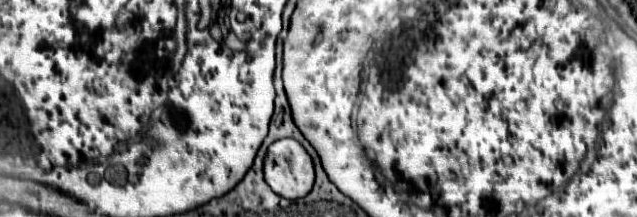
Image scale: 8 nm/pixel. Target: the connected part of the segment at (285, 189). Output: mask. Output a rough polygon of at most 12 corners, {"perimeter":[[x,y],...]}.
{"perimeter":[[294,138],[276,140],[264,180],[282,198],[314,184],[312,158]]}

